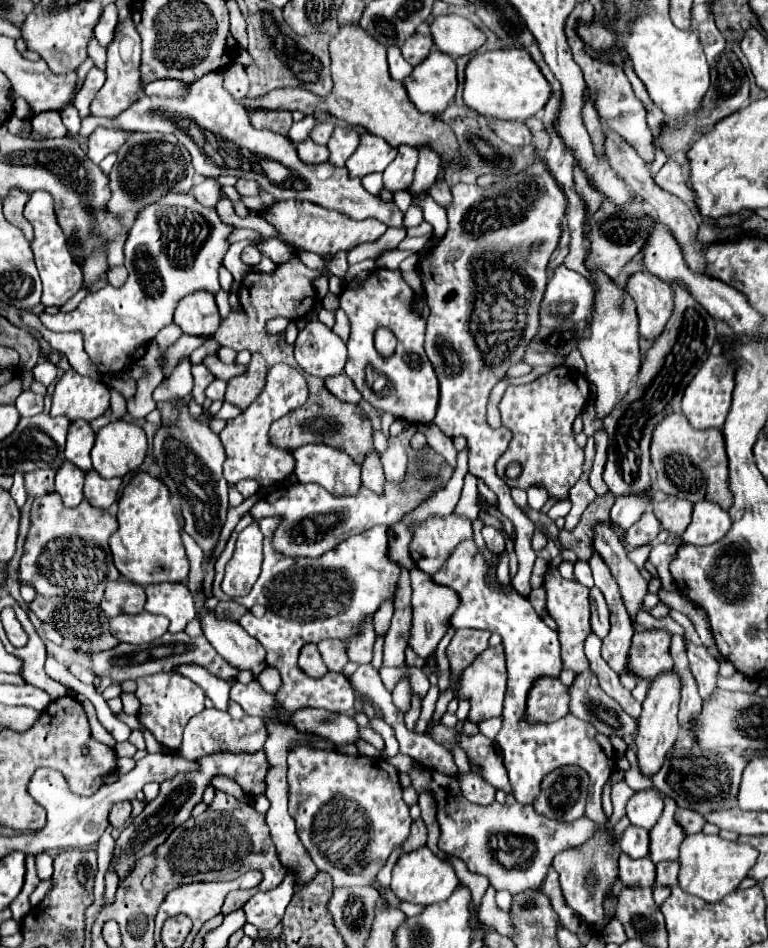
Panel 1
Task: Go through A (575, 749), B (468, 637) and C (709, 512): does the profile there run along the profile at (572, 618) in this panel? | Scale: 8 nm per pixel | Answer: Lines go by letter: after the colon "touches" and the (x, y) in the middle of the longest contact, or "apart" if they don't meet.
A: touches (559, 650)
B: apart
C: apart

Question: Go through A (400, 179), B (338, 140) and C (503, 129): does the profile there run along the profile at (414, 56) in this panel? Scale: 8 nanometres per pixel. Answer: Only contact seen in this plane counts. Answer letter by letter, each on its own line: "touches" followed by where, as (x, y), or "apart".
A: apart
B: apart
C: apart

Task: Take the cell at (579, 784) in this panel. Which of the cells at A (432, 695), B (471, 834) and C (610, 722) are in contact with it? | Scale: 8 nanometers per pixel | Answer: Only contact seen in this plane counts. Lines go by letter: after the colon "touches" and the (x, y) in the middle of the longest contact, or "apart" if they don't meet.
A: apart
B: touches (554, 819)
C: apart

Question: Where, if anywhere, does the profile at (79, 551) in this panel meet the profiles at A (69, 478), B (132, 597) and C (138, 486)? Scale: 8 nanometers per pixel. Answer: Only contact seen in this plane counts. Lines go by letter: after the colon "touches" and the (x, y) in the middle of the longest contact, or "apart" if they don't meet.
A: touches (64, 502)
B: touches (105, 587)
C: touches (110, 548)

